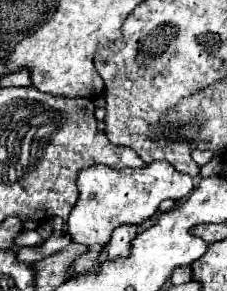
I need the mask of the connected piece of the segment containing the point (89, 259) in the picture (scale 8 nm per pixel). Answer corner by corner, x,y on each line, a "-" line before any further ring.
158,161
150,163
142,169
110,169
104,165
92,165
88,169
82,169
78,175
78,189
80,199
74,205
66,225
76,243
88,245
88,253
78,257
74,261
74,267
70,269
70,275
82,275
96,269
100,261
100,253
104,243
110,241
110,235
116,227
124,223
136,223
140,225
148,217
152,217
158,209
158,205
164,199
182,199
188,197
194,191
194,181
186,173
178,173
172,165

